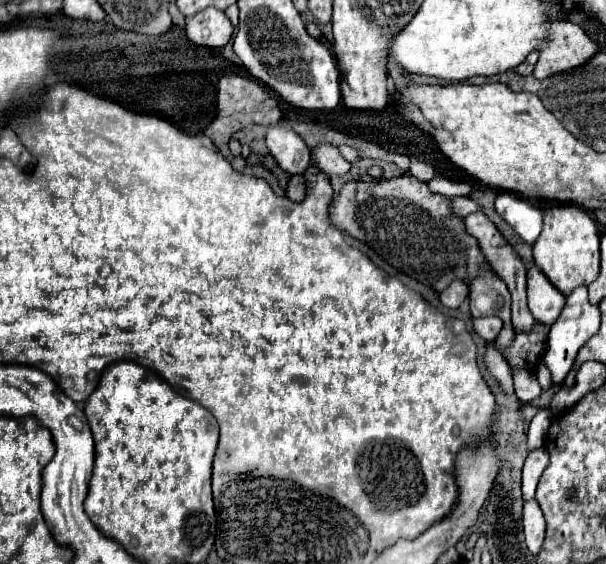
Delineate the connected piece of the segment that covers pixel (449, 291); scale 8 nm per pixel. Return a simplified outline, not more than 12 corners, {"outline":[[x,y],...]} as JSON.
{"outline":[[455,280],[441,292],[441,302],[449,308],[469,294],[463,280]]}

